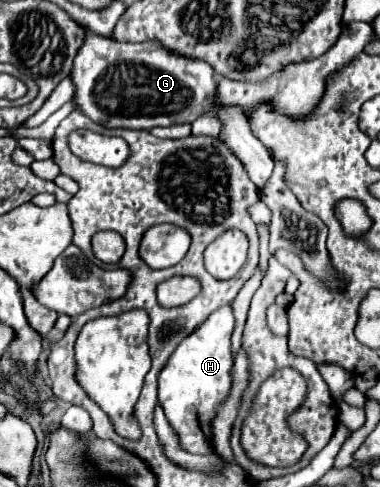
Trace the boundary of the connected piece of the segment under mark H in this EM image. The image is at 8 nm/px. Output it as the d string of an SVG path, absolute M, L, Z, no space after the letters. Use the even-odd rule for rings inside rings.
M221 306L205 320L205 324L201 324L201 328L197 328L177 346L159 374L159 402L169 426L177 432L179 444L185 452L201 454L203 436L211 442L213 418L217 416L217 408L229 398L233 386L233 326L235 318L231 306Z

